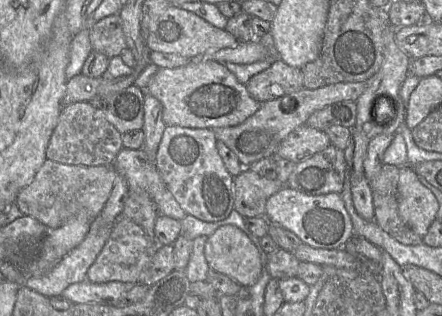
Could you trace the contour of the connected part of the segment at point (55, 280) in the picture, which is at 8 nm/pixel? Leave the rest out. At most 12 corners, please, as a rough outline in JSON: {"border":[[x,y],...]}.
{"border":[[99,215],[85,239],[24,286],[48,298],[87,279],[113,229]]}

